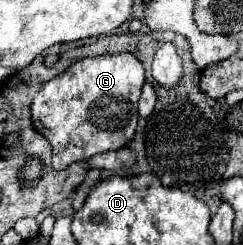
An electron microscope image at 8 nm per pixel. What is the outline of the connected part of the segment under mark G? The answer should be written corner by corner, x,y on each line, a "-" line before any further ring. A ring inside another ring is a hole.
117,53
117,55
81,59
73,63
65,73
45,83
33,99
31,113
33,113
33,127
41,135
45,135
53,145
53,163
51,163
53,169
61,171
61,169
67,169
75,161
83,161
97,153
125,147
135,135
135,127
139,119
137,101
139,101
143,83
145,83
145,71
133,53

